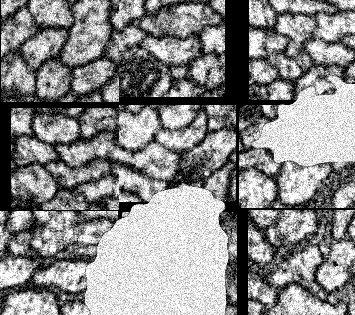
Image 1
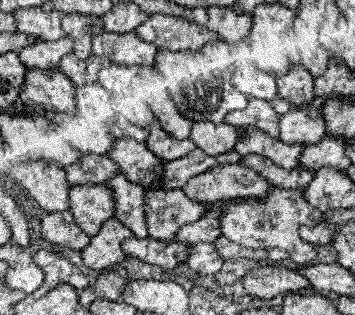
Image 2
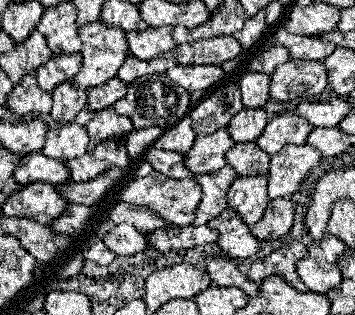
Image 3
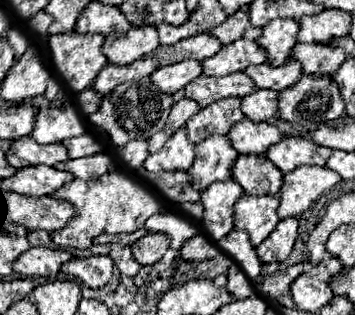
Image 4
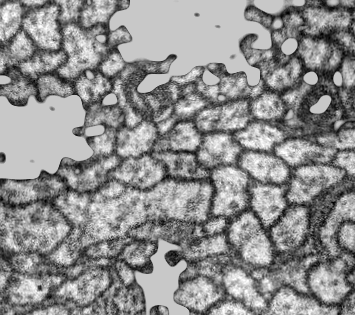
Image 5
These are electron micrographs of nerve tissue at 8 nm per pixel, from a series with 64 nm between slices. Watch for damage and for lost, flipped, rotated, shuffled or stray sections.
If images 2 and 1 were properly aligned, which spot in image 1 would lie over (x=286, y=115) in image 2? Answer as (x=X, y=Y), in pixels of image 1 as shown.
(x=72, y=120)

